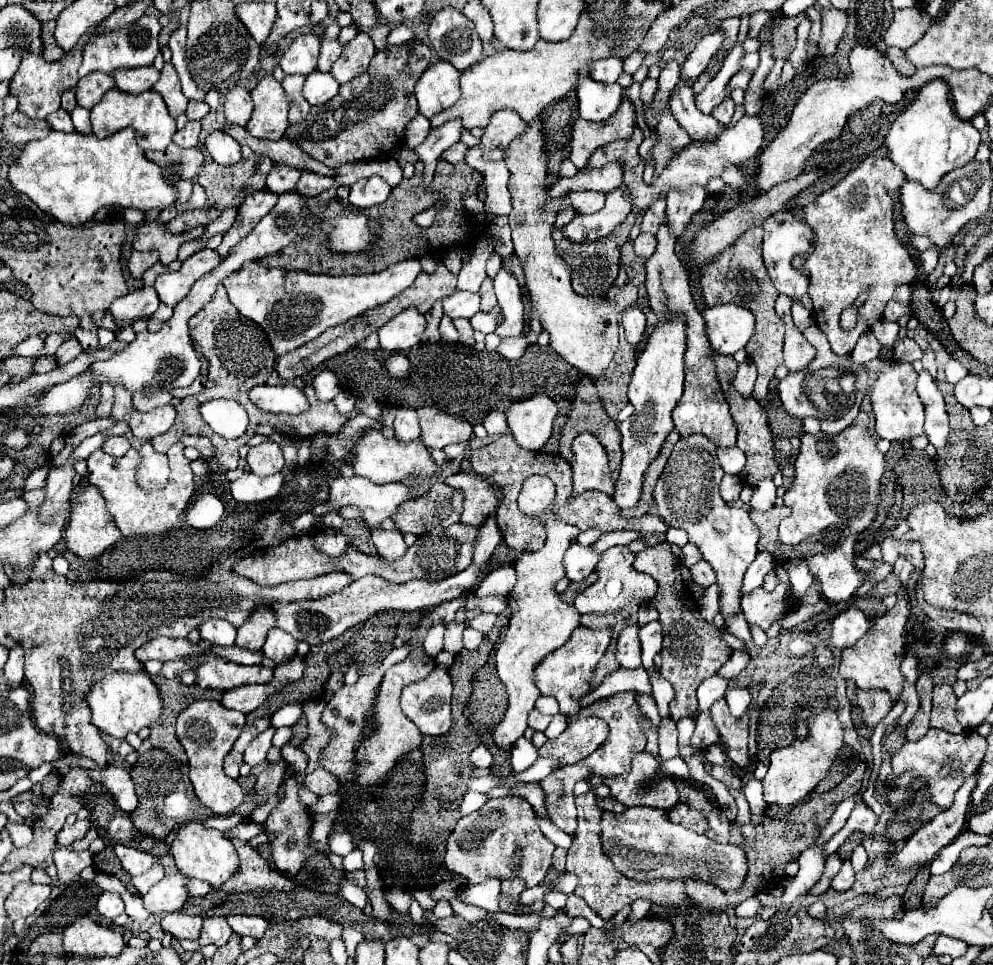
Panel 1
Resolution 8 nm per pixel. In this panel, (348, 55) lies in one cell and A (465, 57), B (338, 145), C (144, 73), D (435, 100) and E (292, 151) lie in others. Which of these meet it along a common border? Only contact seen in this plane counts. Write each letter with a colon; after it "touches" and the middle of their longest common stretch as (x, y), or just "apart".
A: apart
B: touches (354, 77)
C: apart
D: apart
E: apart

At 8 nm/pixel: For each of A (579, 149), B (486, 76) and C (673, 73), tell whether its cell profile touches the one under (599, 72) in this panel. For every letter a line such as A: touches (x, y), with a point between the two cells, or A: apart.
A: apart
B: touches (596, 59)
C: apart

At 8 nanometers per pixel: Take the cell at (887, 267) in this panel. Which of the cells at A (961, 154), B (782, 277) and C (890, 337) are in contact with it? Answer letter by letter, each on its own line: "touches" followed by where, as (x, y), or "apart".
A: touches (897, 167)
B: touches (812, 232)
C: touches (874, 323)

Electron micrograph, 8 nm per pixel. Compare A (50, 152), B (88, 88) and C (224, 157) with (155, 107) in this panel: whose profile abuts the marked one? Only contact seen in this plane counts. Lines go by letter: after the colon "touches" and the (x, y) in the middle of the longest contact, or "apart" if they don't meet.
A: touches (118, 131)
B: touches (103, 95)
C: apart

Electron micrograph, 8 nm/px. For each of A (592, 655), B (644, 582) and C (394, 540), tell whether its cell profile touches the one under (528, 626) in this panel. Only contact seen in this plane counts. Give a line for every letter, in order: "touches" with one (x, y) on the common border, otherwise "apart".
A: touches (546, 655)
B: touches (576, 609)
C: apart

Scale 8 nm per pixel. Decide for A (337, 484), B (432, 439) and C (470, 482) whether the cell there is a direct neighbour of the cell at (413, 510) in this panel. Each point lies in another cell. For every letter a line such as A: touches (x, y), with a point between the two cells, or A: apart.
A: touches (401, 504)
B: apart
C: touches (463, 496)

